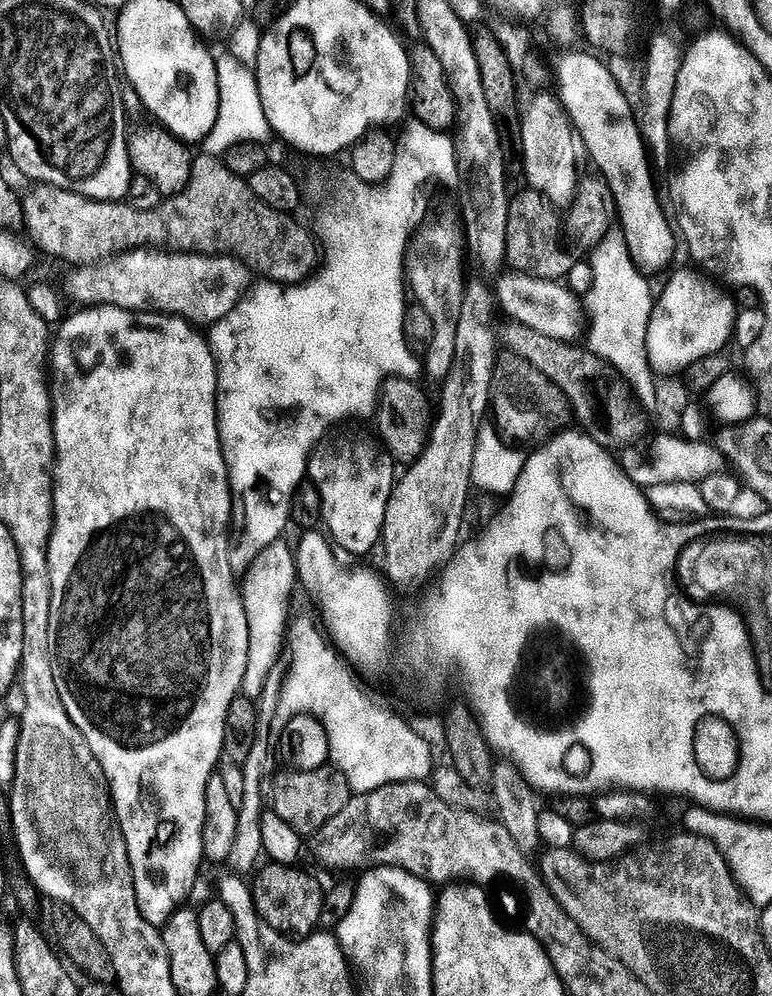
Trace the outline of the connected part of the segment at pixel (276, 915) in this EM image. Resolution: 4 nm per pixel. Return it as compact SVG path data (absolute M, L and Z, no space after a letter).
M268 862L255 873L254 886L250 888L253 896L255 908L262 922L271 930L292 938L305 938L319 929L326 903L326 894L322 888L319 879L313 875L310 876L298 869L299 867L287 864L277 864Z

